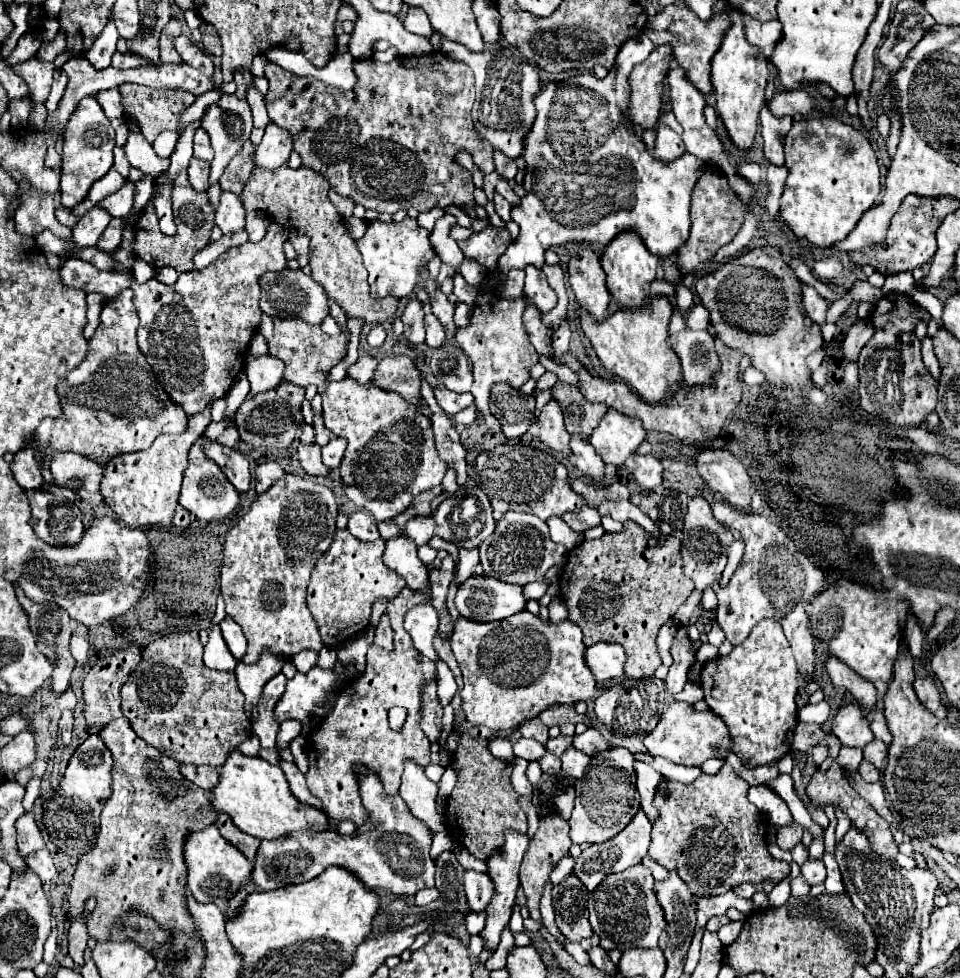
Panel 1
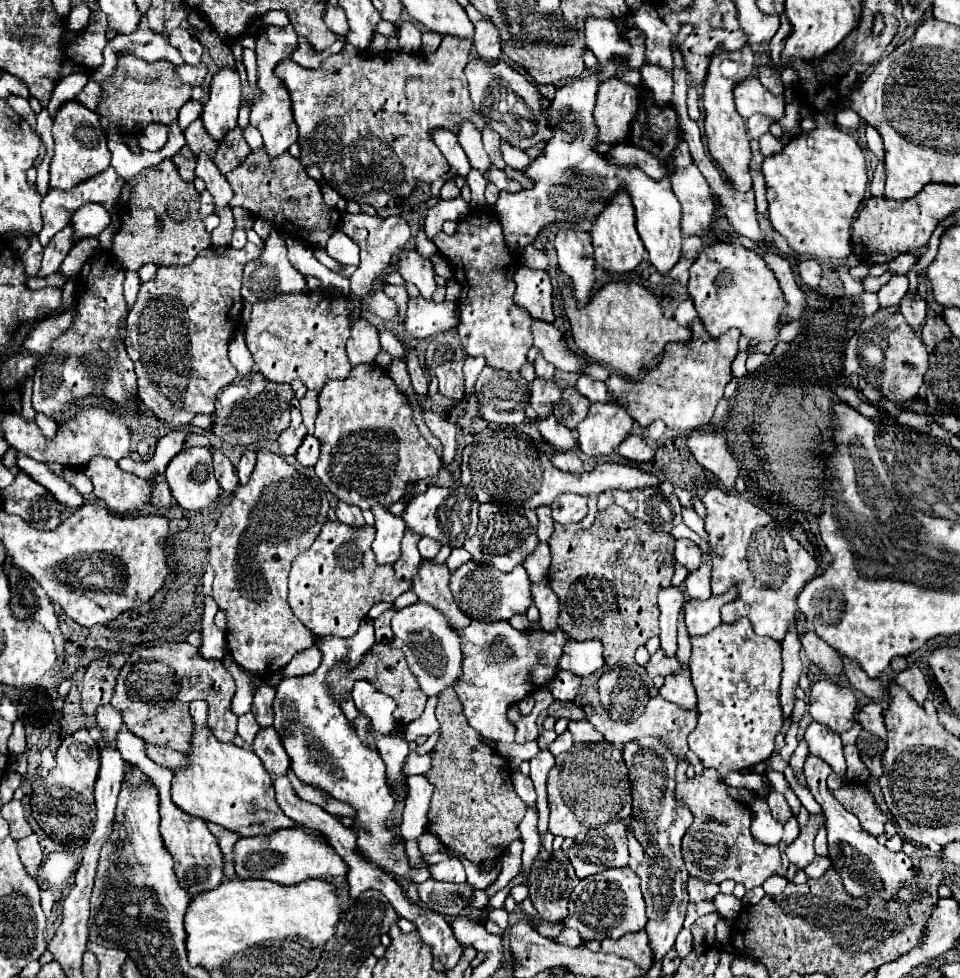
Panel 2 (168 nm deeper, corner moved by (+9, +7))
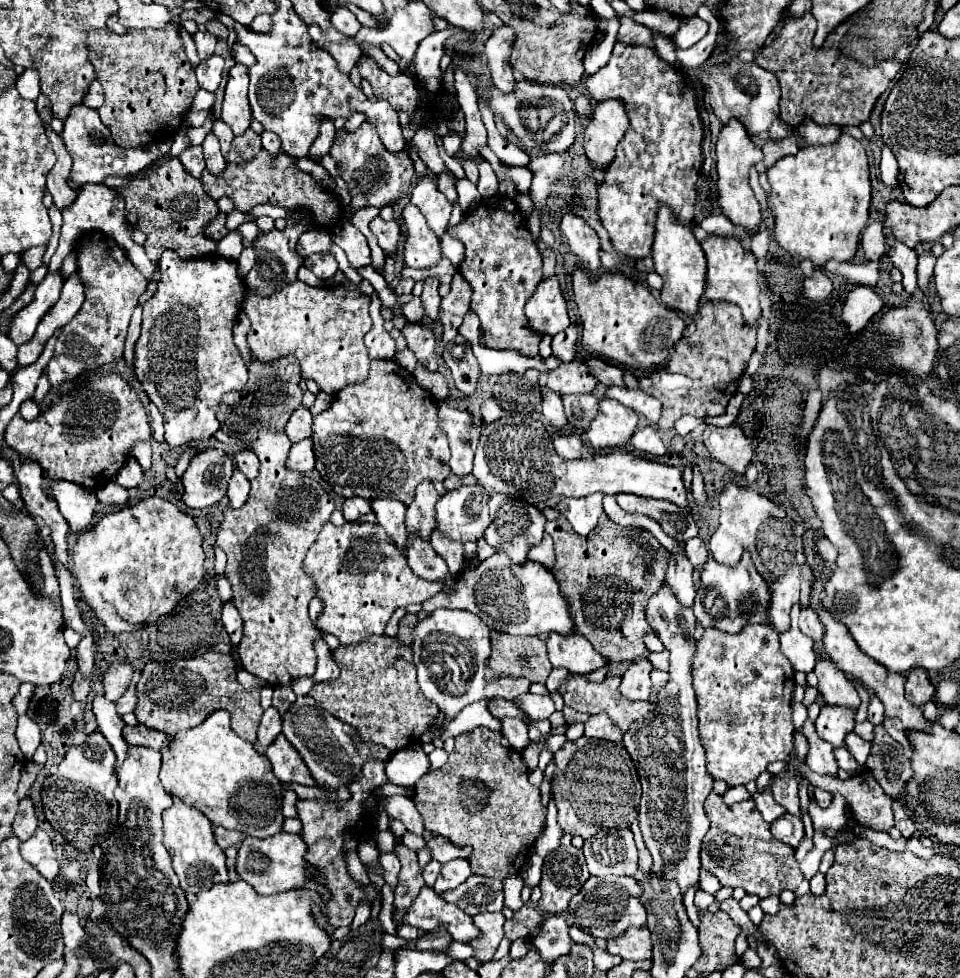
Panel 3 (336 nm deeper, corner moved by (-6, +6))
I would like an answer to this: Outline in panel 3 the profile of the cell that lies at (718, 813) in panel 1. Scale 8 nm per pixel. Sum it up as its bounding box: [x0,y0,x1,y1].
[702,792,804,898]

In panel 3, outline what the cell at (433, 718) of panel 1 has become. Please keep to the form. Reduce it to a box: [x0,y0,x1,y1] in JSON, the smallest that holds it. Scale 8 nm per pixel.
[310,636,440,752]

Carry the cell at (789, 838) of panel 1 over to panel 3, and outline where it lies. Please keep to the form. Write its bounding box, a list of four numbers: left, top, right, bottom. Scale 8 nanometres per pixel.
[772,772,800,816]

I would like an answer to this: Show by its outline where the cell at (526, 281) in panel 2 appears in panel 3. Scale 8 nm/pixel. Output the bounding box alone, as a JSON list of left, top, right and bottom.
[526,276,570,336]

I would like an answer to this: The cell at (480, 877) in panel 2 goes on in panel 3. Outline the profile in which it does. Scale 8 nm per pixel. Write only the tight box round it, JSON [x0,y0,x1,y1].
[422,830,472,864]

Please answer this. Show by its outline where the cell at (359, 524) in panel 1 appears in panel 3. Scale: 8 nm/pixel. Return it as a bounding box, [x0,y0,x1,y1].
[342,498,372,522]

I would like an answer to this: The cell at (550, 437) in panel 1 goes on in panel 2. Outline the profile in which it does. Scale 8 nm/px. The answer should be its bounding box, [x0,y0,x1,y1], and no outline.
[529,377,563,417]

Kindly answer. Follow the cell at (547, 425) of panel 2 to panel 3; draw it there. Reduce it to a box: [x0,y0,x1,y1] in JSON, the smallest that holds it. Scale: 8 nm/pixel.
[542,386,568,430]

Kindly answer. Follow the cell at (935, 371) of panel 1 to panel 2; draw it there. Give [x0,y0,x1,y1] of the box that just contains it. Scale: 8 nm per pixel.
[899,291,927,331]

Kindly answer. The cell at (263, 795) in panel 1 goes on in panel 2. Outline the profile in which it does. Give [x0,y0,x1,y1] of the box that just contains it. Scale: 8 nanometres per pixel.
[173,701,295,837]

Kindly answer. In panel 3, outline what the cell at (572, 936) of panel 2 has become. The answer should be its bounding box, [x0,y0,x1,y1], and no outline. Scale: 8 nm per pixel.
[534,916,574,962]

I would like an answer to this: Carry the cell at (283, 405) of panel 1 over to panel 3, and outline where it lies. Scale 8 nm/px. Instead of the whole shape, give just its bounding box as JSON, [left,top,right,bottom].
[218,356,302,442]

